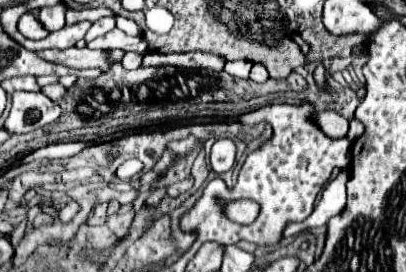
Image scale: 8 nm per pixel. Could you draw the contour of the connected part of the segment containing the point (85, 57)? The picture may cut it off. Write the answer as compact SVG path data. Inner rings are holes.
M65 48L65 50L41 50L37 52L39 58L47 60L47 62L59 62L65 64L69 68L99 68L101 72L107 72L111 68L111 60L107 56L107 52L101 50L89 50L89 48Z

